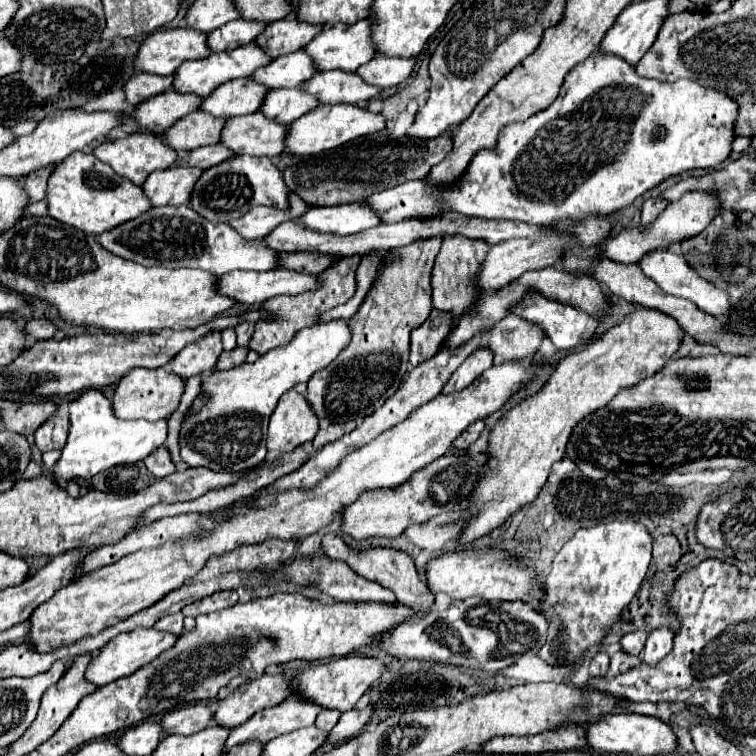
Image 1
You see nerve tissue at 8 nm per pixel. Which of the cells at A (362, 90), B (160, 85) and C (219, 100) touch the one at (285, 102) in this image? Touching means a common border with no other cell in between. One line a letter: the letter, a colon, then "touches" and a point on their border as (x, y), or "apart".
A: touches (312, 94)
B: apart
C: touches (264, 99)

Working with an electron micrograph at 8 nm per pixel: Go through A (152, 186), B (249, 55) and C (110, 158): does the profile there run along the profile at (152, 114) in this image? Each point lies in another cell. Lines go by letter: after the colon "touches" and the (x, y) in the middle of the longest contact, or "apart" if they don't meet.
A: apart
B: touches (190, 92)
C: touches (155, 134)

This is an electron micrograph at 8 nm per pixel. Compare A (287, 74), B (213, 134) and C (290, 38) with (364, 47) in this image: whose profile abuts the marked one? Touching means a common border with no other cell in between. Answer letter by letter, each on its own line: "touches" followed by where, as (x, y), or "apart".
A: touches (312, 58)
B: apart
C: touches (314, 37)

